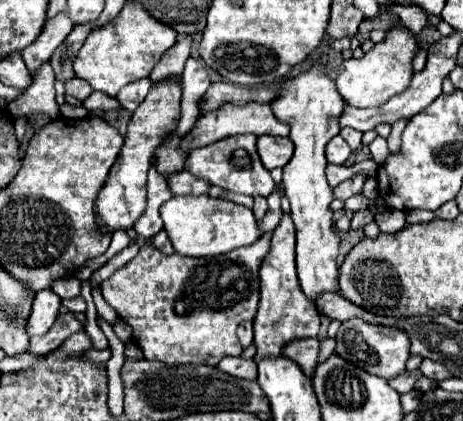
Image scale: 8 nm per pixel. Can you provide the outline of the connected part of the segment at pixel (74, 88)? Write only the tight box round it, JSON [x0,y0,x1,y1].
[66,78,92,102]

